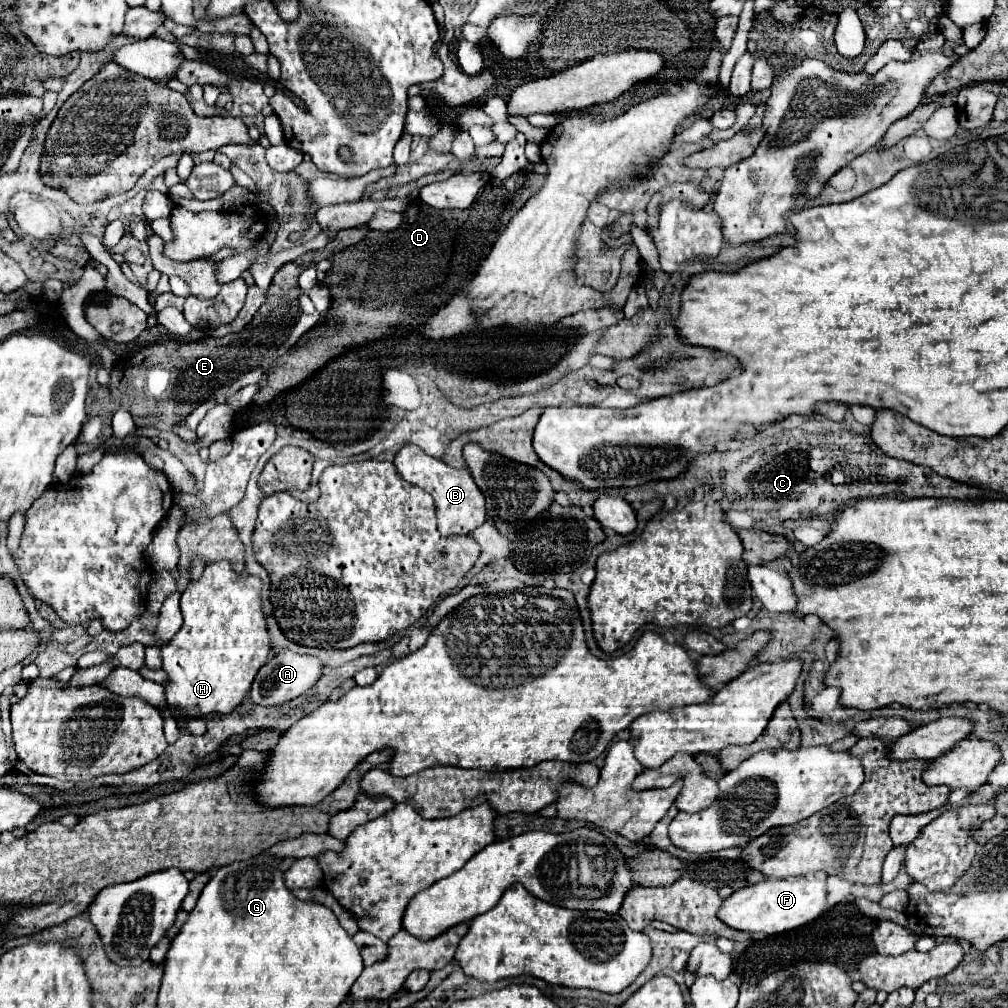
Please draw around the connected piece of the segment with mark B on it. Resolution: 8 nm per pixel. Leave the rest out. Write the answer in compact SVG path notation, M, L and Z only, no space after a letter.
M403 445L401 451L395 457L395 467L399 471L399 475L429 491L431 497L435 499L435 507L437 507L437 519L439 519L439 531L443 535L455 535L455 533L471 533L475 531L479 525L485 523L485 497L479 491L479 487L475 485L469 469L455 469L449 467L447 463L443 463L437 457L427 455L423 449L419 449L417 445Z

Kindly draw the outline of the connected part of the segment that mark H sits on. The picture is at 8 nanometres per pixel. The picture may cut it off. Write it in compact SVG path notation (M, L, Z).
M227 561L205 567L203 577L181 595L183 625L169 645L160 648L163 669L169 675L167 703L181 717L233 711L247 697L251 683L265 665L271 643L261 599L263 581L255 575L235 573Z

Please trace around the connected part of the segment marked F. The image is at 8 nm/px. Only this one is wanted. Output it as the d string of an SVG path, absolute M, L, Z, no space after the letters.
M787 877L765 879L755 885L737 889L719 909L719 919L733 929L749 933L777 935L803 927L827 911L827 881L817 877Z

